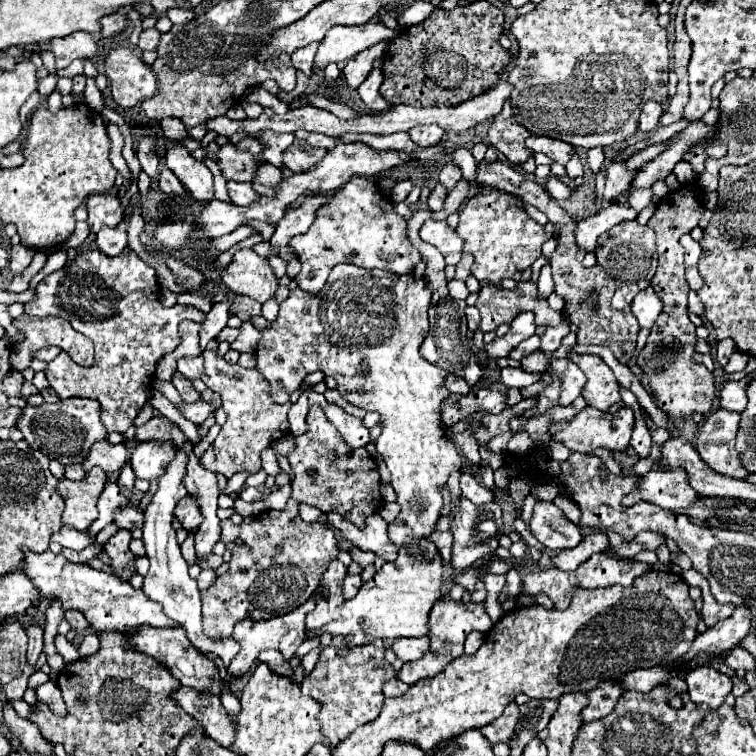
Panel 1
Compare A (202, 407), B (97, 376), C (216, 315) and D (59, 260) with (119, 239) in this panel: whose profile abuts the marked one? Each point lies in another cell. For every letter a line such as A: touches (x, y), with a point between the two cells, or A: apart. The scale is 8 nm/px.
A: apart
B: touches (110, 255)
C: apart
D: apart

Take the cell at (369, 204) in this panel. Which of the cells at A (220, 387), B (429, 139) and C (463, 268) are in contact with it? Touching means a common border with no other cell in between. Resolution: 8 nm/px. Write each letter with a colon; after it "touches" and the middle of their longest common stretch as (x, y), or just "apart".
A: apart
B: apart
C: apart

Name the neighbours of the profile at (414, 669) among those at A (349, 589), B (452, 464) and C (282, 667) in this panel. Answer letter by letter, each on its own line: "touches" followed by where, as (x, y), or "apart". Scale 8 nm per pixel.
A: apart
B: touches (429, 614)
C: apart

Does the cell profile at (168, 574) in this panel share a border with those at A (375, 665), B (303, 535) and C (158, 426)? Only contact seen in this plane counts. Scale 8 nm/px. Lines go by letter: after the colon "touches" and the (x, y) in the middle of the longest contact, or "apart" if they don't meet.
A: apart
B: touches (202, 625)
C: touches (184, 450)

